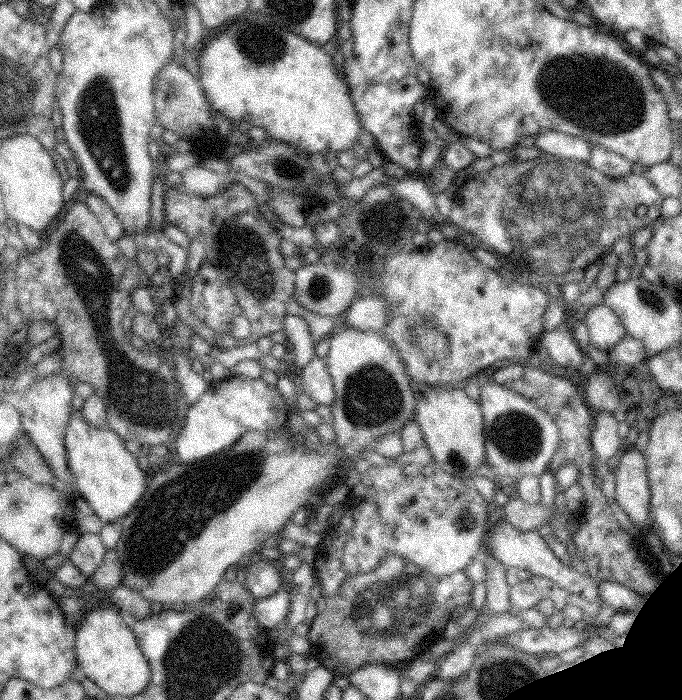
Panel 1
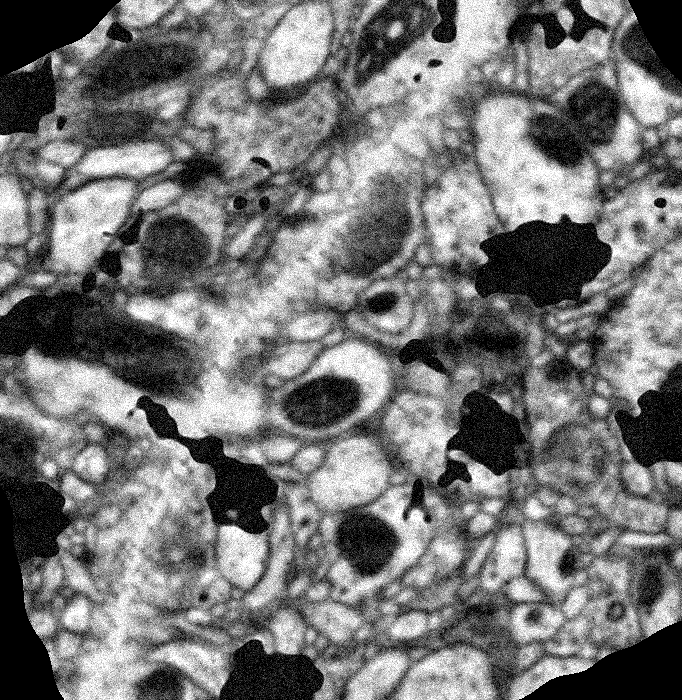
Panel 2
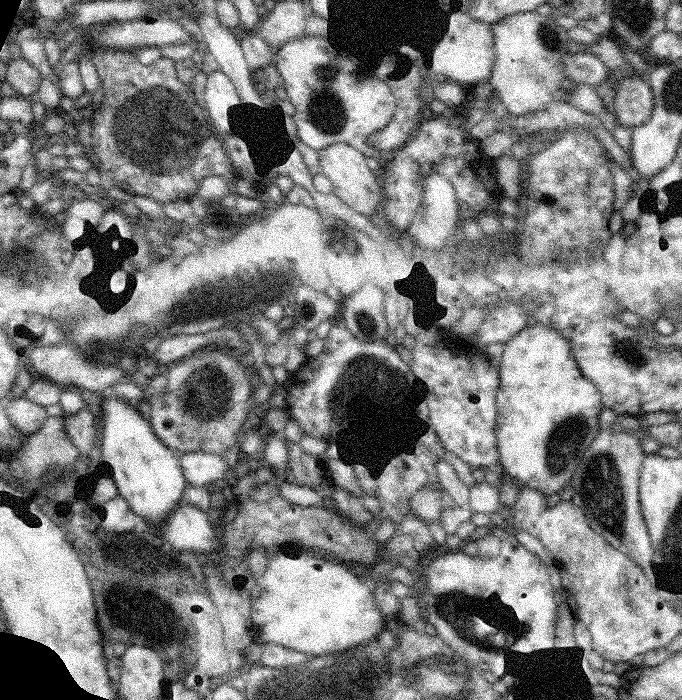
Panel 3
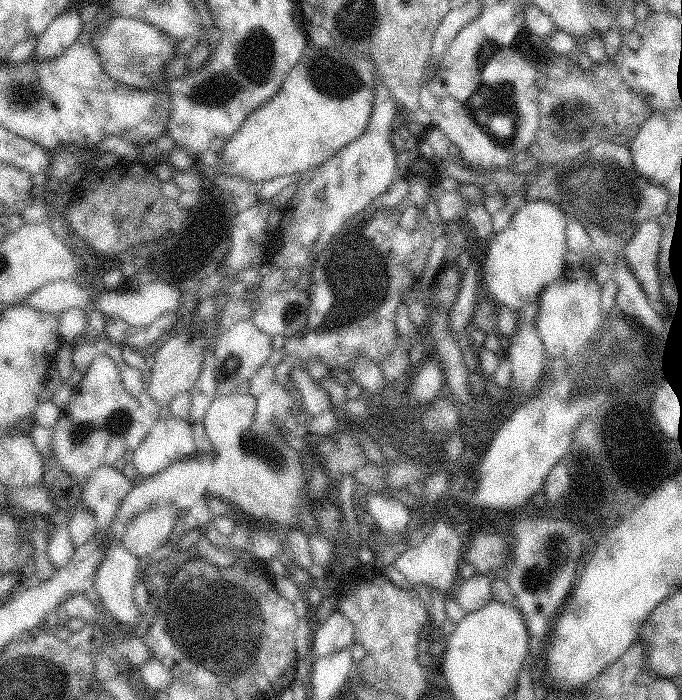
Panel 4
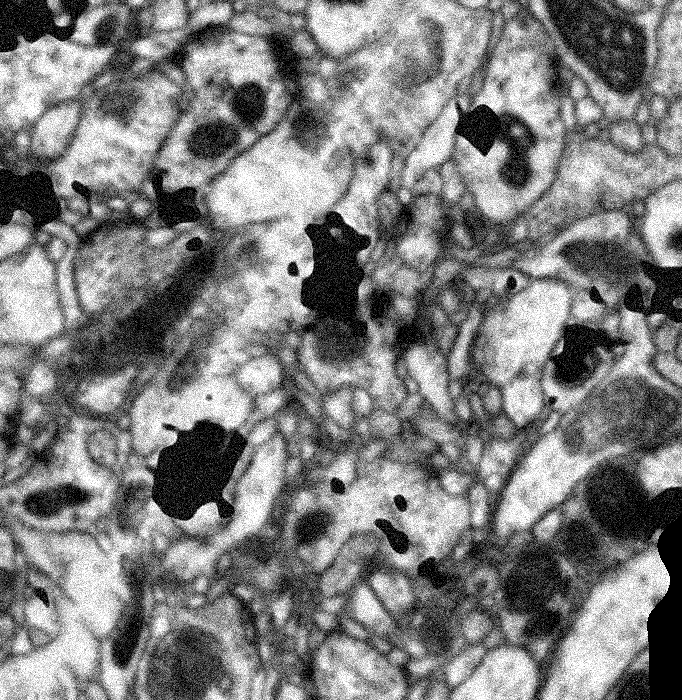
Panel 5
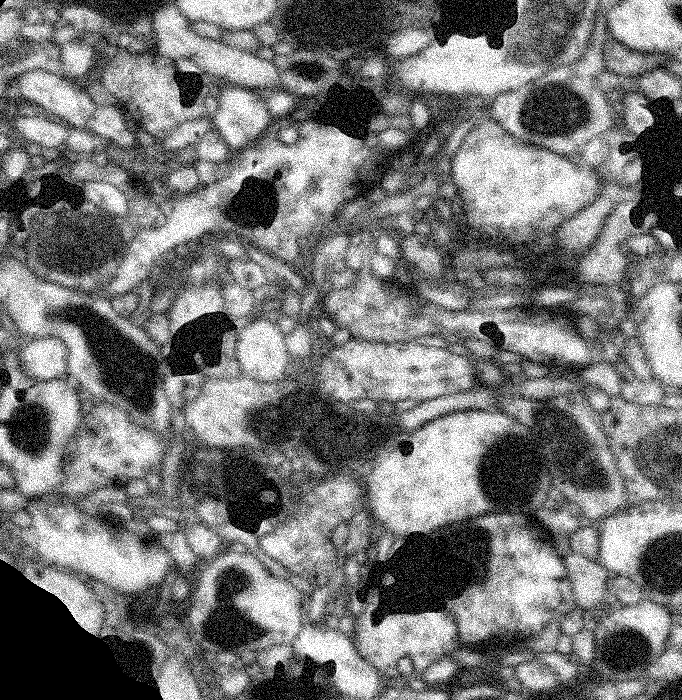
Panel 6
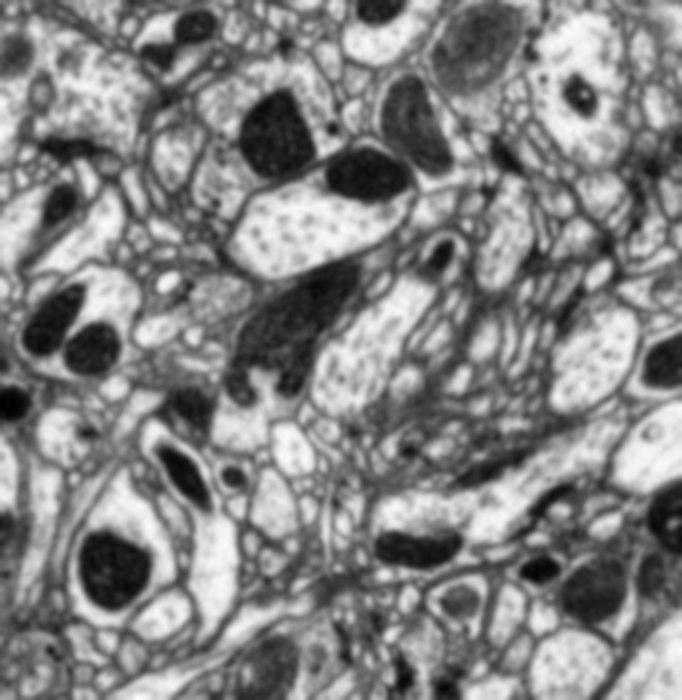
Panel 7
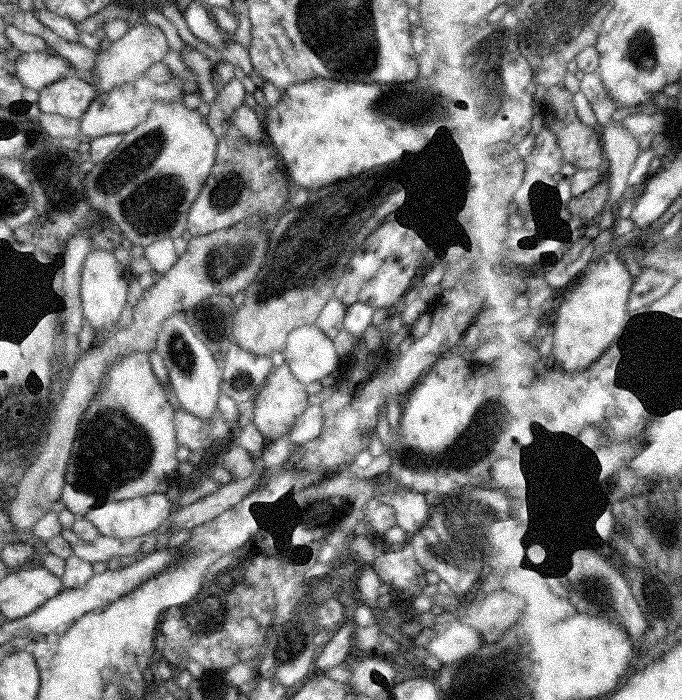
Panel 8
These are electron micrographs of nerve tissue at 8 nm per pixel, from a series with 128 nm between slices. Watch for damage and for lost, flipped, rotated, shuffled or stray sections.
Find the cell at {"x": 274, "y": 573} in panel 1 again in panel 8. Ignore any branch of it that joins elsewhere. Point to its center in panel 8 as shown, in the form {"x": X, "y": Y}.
{"x": 335, "y": 652}

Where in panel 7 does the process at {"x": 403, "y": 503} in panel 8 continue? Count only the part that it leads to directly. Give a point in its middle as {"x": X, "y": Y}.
{"x": 409, "y": 599}

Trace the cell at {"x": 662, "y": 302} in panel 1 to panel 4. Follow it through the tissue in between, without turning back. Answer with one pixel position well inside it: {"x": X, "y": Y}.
{"x": 32, "y": 258}

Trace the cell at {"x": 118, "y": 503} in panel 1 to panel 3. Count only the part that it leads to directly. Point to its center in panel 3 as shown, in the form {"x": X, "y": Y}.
{"x": 151, "y": 480}

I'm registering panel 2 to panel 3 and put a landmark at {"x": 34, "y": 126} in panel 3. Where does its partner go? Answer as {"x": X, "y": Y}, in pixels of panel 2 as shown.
{"x": 35, "y": 579}

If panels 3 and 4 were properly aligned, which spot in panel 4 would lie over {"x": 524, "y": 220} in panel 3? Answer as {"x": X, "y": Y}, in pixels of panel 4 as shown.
{"x": 148, "y": 233}

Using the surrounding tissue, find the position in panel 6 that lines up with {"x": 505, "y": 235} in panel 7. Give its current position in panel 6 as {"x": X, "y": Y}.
{"x": 532, "y": 342}

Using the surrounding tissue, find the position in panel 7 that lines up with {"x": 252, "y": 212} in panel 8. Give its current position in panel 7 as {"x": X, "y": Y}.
{"x": 207, "y": 312}

